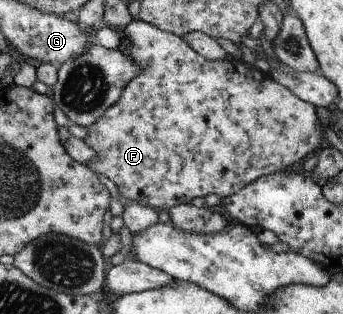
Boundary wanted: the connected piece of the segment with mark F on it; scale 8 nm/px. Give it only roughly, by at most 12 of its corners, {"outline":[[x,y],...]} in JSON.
{"outline":[[138,19],[86,144],[126,200],[220,198],[319,152],[316,107]]}

